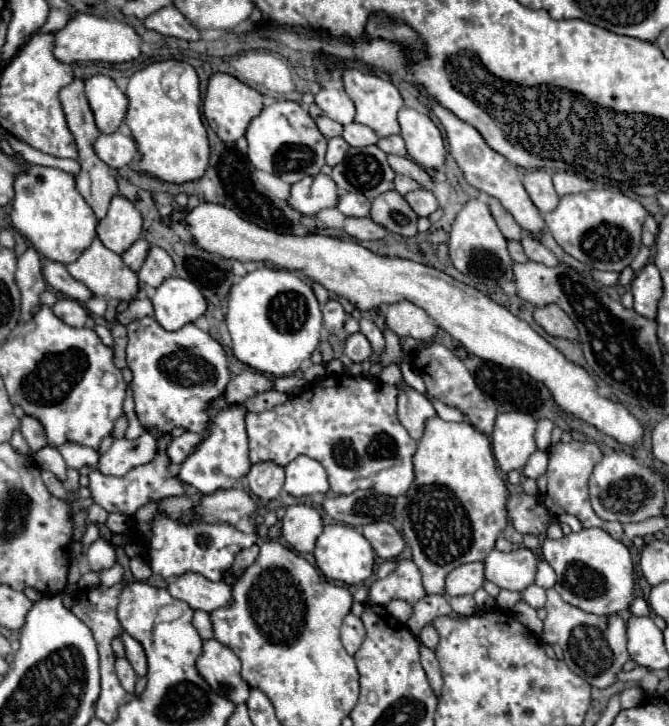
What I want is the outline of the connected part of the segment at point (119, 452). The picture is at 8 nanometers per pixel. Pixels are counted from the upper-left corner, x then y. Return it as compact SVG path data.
M145 431L139 439L115 439L115 443L99 455L99 471L103 475L115 475L121 477L129 473L133 467L145 465L153 461L157 455L157 441L155 437Z

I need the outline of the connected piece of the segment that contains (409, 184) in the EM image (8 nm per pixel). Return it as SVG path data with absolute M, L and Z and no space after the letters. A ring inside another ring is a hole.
M395 175L395 191L401 193L401 195L407 195L409 191L415 191L415 189L421 189L417 181L413 181L411 177L405 177L405 175Z

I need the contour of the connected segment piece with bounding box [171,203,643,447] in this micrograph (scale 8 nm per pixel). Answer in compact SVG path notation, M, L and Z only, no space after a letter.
M201 203L185 215L175 211L171 221L179 223L183 217L187 217L189 233L205 251L243 263L271 263L277 269L303 271L305 277L319 281L327 291L349 299L361 311L379 307L381 303L411 301L425 309L431 319L461 345L465 345L469 353L509 369L519 369L535 381L541 381L551 391L561 411L593 425L621 445L639 447L643 441L643 427L635 415L623 403L601 397L597 393L595 379L583 367L567 361L565 355L559 353L547 339L543 339L527 321L521 321L503 305L497 305L483 295L479 289L469 287L439 269L407 259L381 257L353 241L339 241L325 235L295 237L261 229L241 219L235 211L215 203Z

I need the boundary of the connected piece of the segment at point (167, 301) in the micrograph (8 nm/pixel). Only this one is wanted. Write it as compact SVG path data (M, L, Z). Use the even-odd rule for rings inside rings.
M167 277L151 297L155 321L167 329L177 331L183 325L201 317L207 309L205 297L195 283L179 277Z

